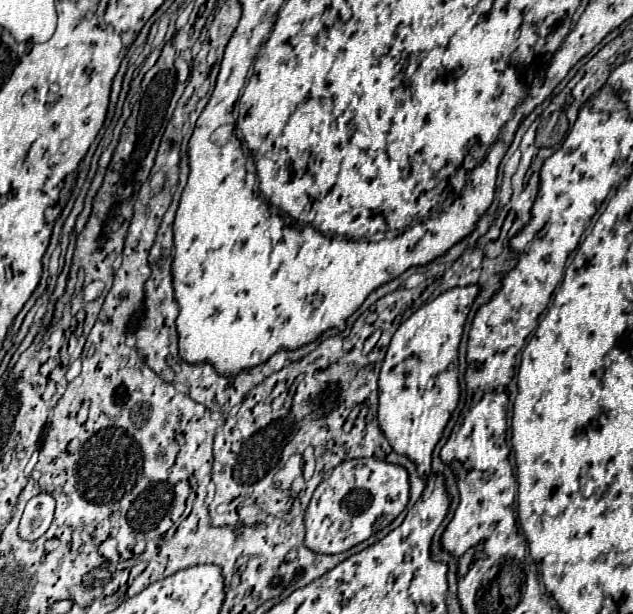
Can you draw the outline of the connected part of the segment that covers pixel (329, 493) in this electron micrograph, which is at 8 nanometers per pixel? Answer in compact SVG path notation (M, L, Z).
M380 459L344 461L328 479L318 485L306 509L304 545L322 555L344 553L380 529L388 527L408 505L408 493L410 485L404 467L384 463Z

